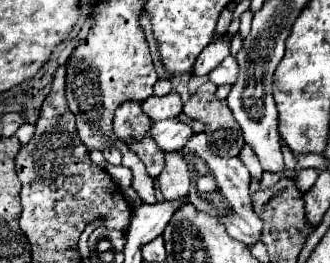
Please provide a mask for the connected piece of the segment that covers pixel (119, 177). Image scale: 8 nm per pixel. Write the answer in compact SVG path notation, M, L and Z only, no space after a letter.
M106 165L106 171L110 173L110 177L114 179L114 183L124 191L124 189L128 189L130 187L130 183L132 183L132 171L130 169L126 169L126 167L114 167L114 165Z

